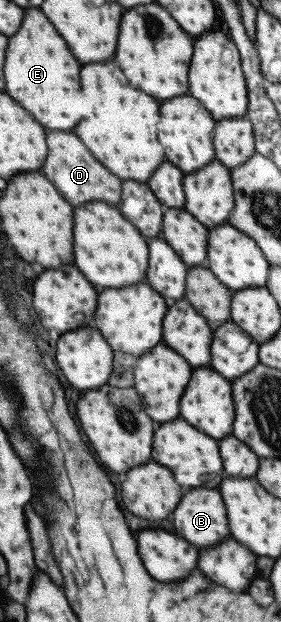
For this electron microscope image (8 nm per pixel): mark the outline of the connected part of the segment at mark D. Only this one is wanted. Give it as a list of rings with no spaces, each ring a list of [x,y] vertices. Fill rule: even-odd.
[[[45,131],[44,135],[46,156],[39,171],[53,183],[53,187],[56,187],[71,207],[83,205],[87,201],[101,200],[111,205],[118,203],[121,180],[111,175],[71,131]]]

